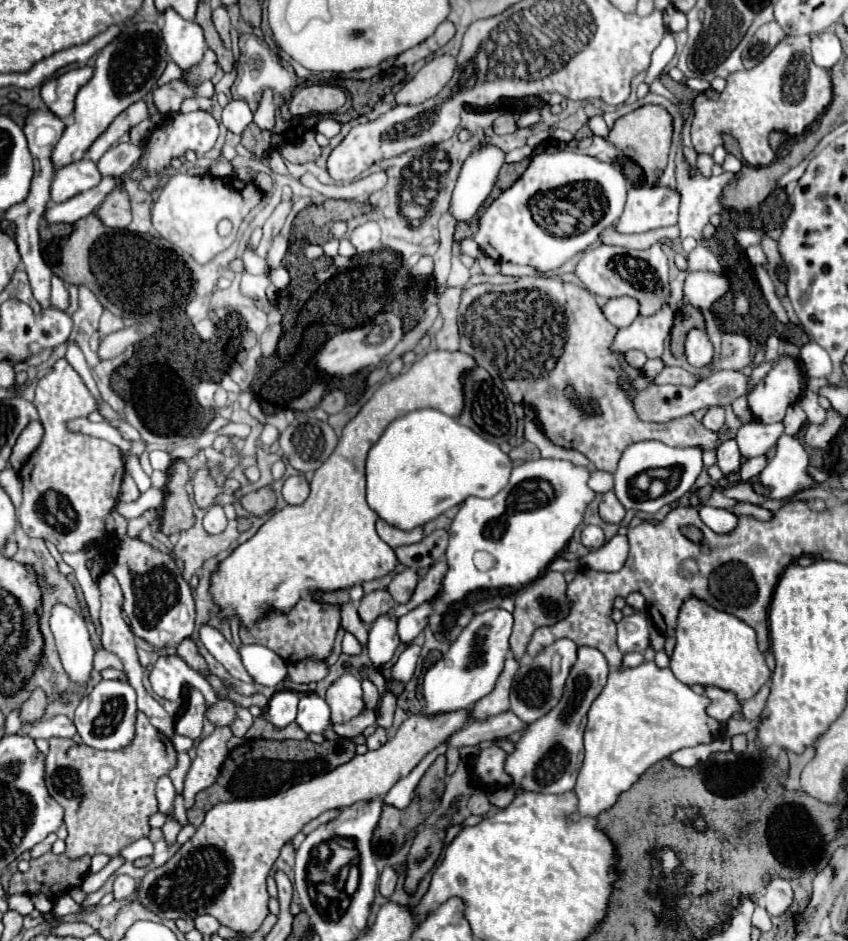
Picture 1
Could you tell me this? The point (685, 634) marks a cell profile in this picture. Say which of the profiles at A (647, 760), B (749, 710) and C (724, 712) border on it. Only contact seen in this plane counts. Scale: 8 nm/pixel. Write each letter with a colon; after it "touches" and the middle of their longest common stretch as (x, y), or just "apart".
A: touches (678, 678)
B: touches (755, 694)
C: touches (726, 690)

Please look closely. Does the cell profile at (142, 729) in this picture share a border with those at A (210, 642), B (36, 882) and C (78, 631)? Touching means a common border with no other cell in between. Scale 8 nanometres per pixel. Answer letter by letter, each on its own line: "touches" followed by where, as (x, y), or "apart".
A: apart
B: touches (76, 858)
C: apart

